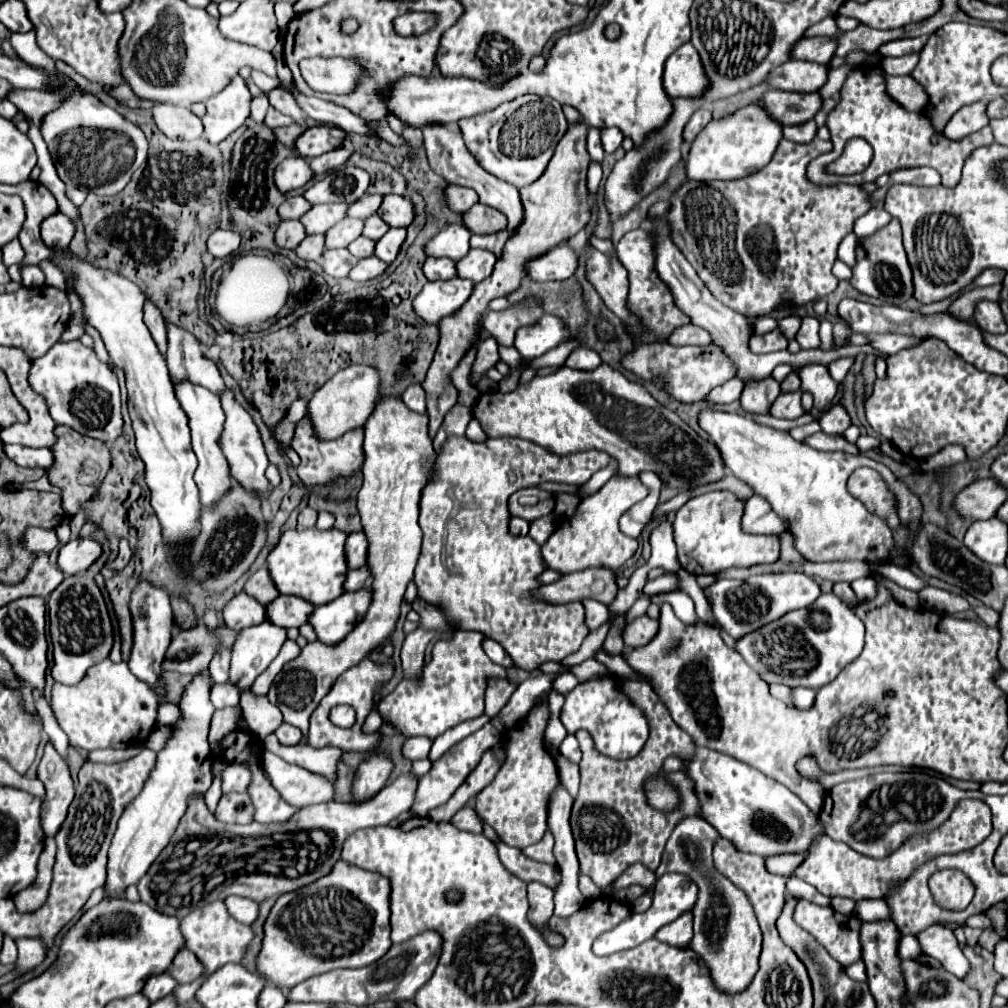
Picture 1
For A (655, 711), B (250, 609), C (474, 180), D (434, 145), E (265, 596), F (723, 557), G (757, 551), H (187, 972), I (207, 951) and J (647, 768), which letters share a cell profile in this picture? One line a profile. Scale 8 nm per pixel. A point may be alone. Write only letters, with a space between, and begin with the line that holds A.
A J
B
C D
E
F G
H
I

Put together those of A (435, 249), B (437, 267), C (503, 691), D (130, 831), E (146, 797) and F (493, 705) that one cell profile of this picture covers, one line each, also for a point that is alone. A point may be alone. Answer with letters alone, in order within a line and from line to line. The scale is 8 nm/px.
A
B
C F
D E

